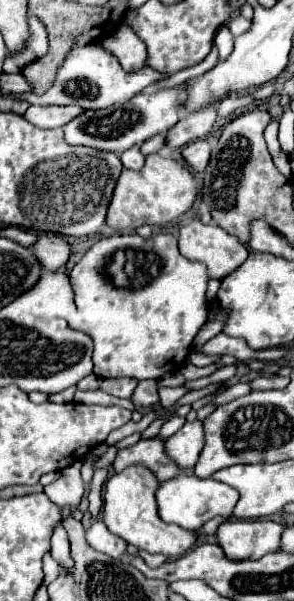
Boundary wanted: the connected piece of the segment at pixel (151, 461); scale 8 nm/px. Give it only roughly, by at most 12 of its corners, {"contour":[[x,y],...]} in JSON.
{"contour":[[166,438],[140,440],[122,448],[114,460],[120,472],[144,464],[160,482],[194,468],[180,468],[166,454]]}

